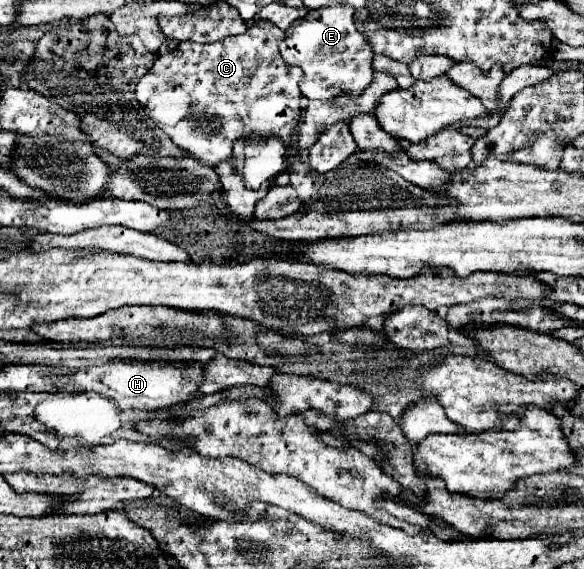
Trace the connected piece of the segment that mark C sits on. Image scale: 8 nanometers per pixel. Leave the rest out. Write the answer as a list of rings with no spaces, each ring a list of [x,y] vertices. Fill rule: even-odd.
[[[257,20],[241,36],[227,36],[213,44],[195,44],[181,42],[171,52],[159,56],[155,64],[141,76],[137,84],[137,100],[143,106],[145,114],[159,126],[179,148],[187,150],[193,158],[217,164],[223,158],[231,158],[231,148],[237,138],[261,134],[279,136],[283,142],[291,144],[291,132],[299,122],[299,80],[301,70],[285,64],[279,54],[279,42],[285,38],[285,32],[269,20]]]

